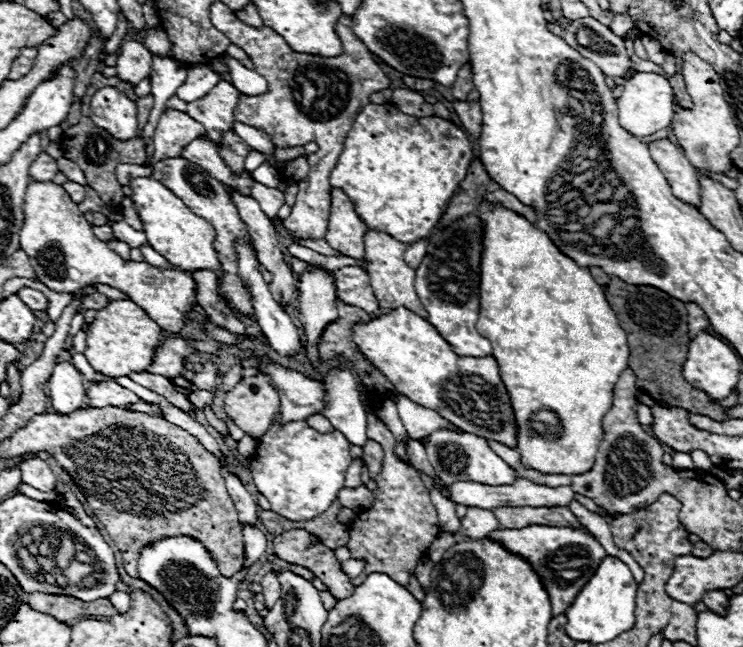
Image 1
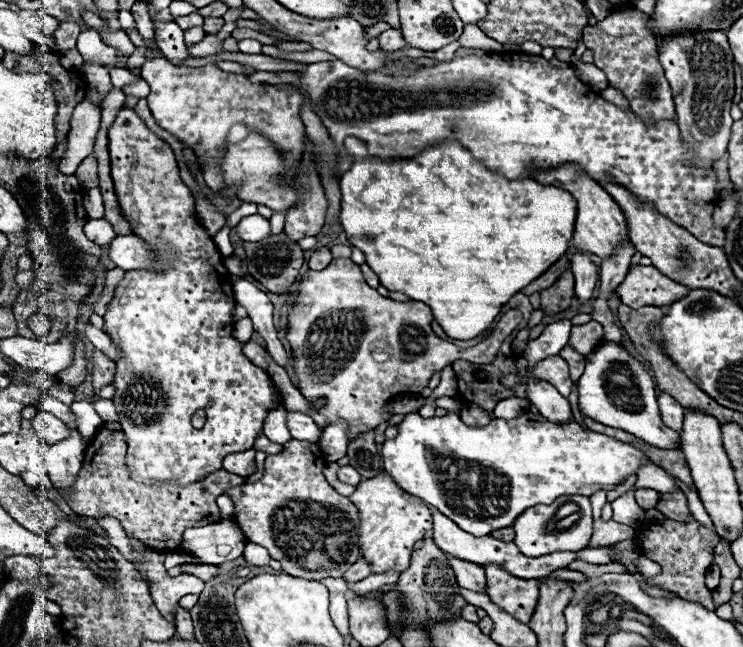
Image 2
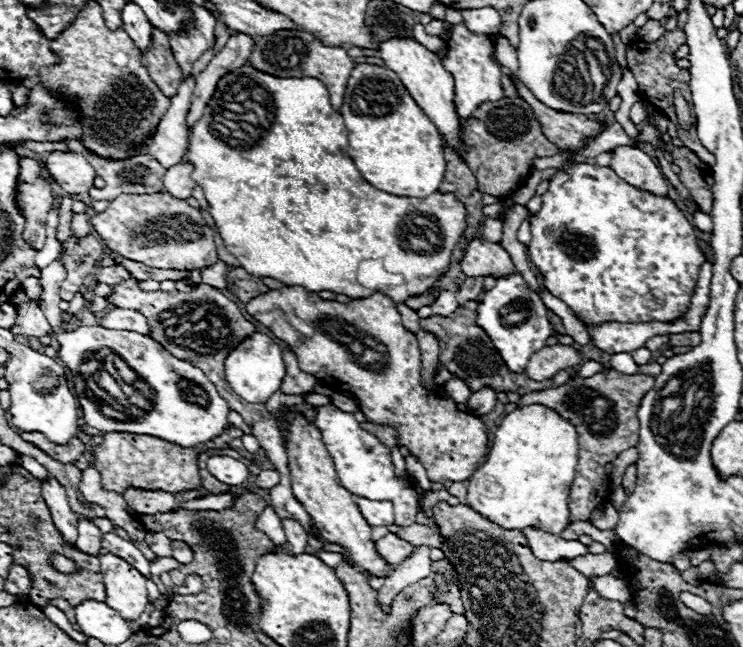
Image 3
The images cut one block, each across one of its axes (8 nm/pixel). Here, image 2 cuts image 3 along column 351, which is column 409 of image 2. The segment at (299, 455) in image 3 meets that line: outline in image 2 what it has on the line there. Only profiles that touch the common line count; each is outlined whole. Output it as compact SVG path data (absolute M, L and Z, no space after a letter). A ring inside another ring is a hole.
M380 470L374 478L358 484L350 500L356 504L360 512L362 556L372 564L374 574L386 570L402 572L404 568L408 568L408 560L414 550L414 544L432 530L430 506L420 498L404 492L384 470Z

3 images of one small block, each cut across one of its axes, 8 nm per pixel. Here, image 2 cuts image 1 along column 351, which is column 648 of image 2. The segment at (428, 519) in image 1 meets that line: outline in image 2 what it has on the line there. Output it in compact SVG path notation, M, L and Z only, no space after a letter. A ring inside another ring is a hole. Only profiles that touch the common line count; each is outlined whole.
M666 520L664 524L644 524L642 532L644 532L644 540L640 548L648 552L650 558L662 566L662 574L648 580L652 580L652 584L660 584L662 588L672 588L672 592L676 592L684 600L698 602L704 608L714 610L712 592L704 584L704 576L712 564L710 546L718 542L714 532L704 528L696 520L688 520L688 522Z

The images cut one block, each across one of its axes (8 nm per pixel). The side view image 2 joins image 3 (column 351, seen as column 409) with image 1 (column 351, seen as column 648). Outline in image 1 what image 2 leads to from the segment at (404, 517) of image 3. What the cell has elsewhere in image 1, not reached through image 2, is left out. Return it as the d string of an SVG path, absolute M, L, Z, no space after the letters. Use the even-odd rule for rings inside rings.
M272 418L270 428L256 438L258 448L252 458L252 480L262 496L266 496L272 504L272 510L288 520L308 520L318 516L330 508L330 504L338 498L338 492L344 488L344 474L352 462L350 444L342 436L342 432L320 434L308 426L306 420L294 420L288 424L280 424L280 418Z

